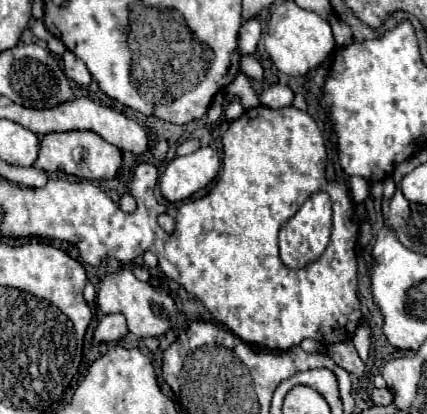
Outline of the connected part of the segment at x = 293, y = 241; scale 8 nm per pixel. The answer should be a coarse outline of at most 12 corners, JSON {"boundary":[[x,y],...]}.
{"boundary":[[326,193],[280,229],[280,259],[304,269],[330,243]]}

